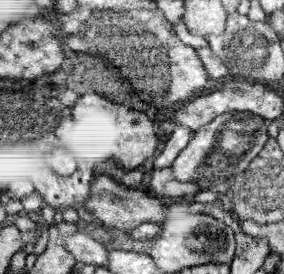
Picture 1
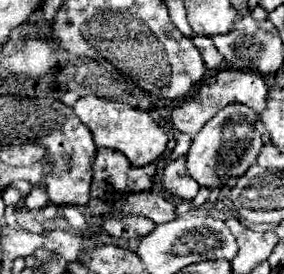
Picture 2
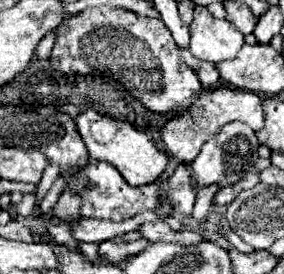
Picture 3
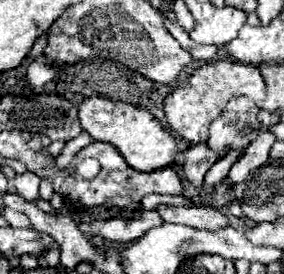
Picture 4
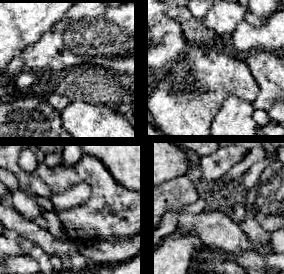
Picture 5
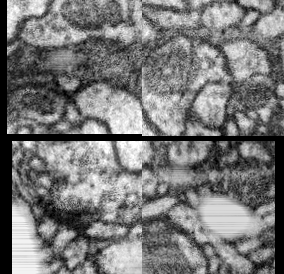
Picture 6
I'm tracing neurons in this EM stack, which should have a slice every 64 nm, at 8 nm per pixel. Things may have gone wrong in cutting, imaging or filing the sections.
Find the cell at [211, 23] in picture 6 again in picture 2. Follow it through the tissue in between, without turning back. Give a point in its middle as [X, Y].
[210, 14]

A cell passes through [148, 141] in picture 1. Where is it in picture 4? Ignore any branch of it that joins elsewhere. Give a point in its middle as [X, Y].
[140, 140]

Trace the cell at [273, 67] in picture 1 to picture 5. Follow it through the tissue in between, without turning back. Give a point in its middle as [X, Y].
[276, 32]

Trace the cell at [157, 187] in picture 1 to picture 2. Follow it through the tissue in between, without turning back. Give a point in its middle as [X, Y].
[177, 181]

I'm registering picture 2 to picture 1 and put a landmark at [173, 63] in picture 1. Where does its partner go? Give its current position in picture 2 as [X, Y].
[176, 59]

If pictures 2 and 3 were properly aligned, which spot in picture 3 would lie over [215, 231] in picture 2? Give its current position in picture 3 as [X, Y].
[207, 254]

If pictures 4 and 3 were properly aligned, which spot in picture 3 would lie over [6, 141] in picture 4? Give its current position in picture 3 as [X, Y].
[8, 157]

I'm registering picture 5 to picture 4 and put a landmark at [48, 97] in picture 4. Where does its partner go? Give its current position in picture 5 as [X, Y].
[34, 99]

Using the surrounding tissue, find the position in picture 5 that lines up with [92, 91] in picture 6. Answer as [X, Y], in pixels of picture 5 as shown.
[81, 112]

